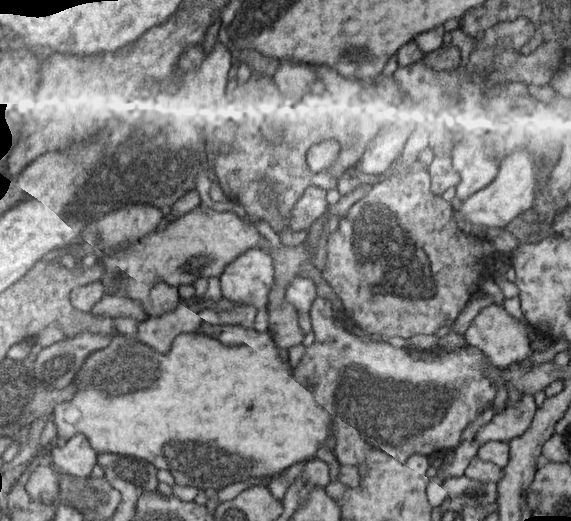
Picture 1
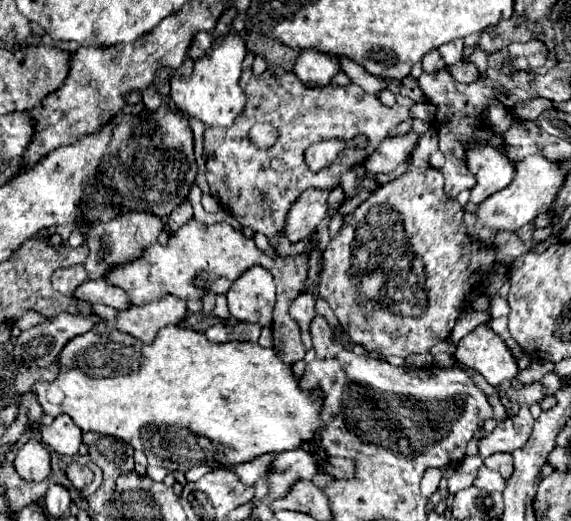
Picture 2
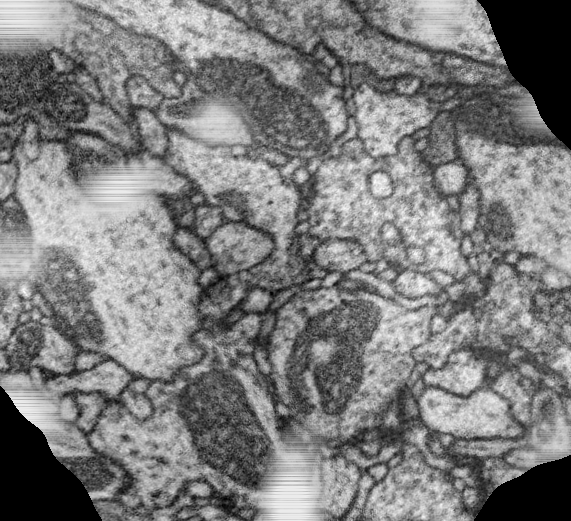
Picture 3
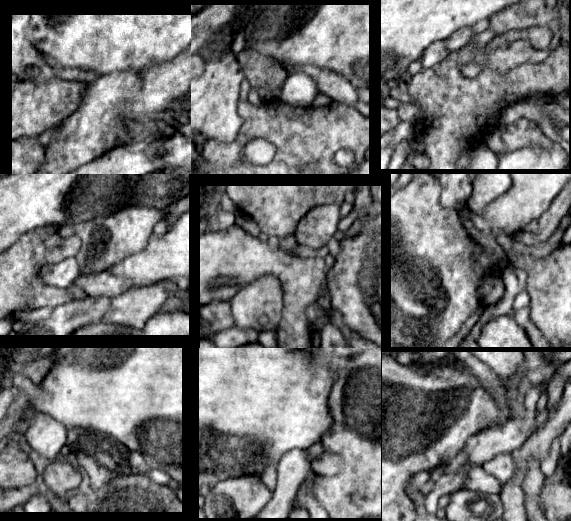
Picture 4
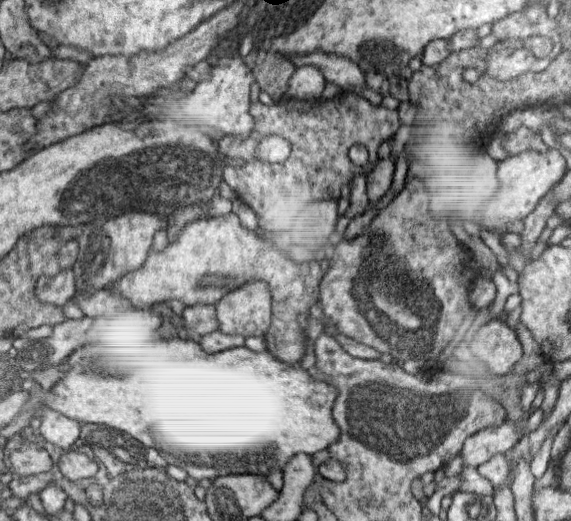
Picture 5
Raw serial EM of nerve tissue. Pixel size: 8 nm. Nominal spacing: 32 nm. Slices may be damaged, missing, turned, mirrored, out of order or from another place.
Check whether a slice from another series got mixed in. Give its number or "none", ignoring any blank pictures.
none

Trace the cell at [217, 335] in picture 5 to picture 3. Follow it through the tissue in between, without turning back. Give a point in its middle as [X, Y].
[185, 240]

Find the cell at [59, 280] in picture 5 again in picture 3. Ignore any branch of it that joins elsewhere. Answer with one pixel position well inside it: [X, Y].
[140, 93]

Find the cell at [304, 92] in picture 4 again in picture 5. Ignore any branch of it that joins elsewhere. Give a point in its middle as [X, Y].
[308, 83]

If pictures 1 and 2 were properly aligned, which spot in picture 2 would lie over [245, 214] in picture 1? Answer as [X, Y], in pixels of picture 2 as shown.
[239, 226]

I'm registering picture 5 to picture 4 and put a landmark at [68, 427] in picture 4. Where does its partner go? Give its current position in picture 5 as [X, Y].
[81, 423]

